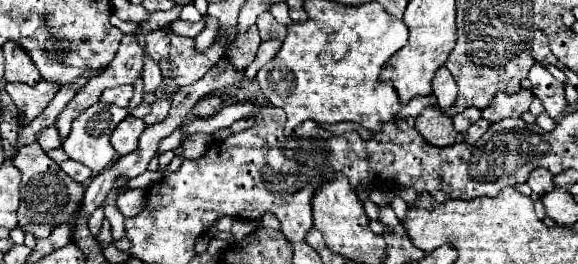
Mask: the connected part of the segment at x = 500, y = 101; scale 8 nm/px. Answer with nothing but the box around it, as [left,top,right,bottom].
[482,90,532,122]

